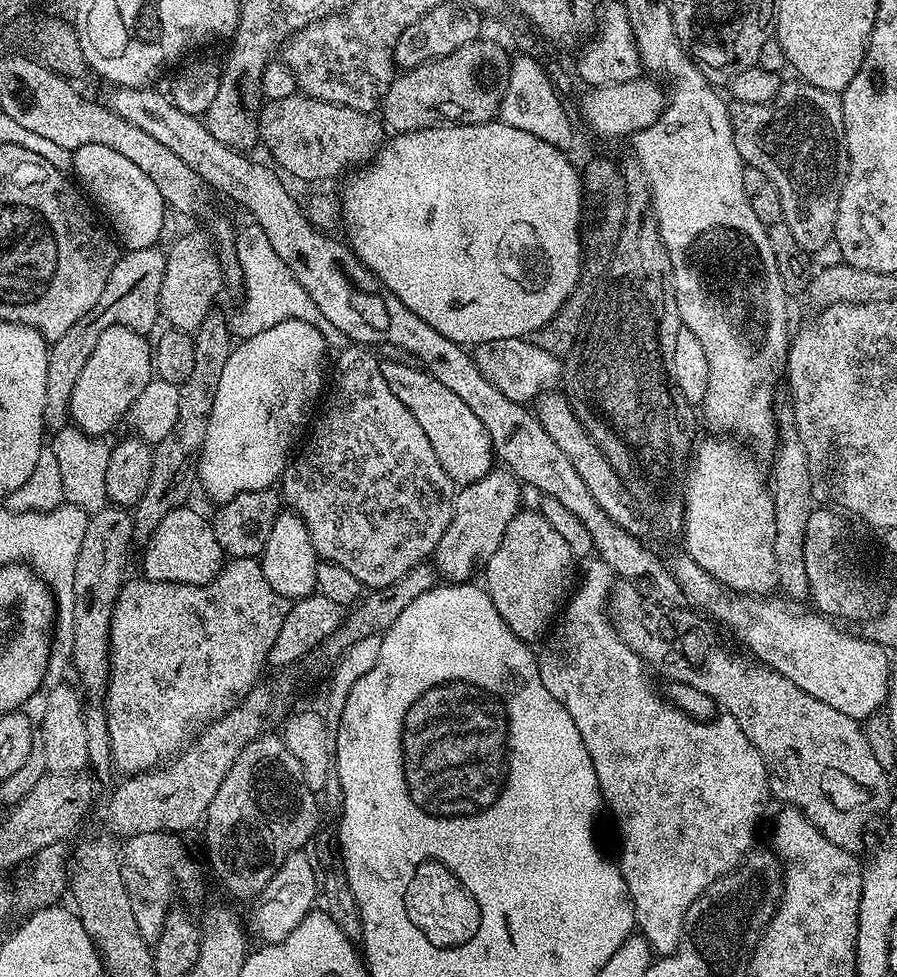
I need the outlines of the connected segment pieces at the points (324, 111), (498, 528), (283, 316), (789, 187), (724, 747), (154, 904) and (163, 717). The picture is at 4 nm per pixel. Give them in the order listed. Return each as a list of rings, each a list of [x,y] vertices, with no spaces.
[[[303,94],[267,101],[258,113],[258,123],[260,140],[276,159],[275,167],[300,180],[343,177],[369,163],[386,140],[385,129],[375,115]]]
[[[496,466],[478,478],[478,482],[463,485],[455,493],[452,517],[434,553],[434,567],[445,581],[462,584],[471,581],[476,571],[477,575],[487,568],[494,550],[502,542],[502,534],[506,534],[506,526],[521,511],[520,491],[520,481],[511,472]]]
[[[248,222],[244,229],[241,227],[237,231],[236,253],[242,266],[244,305],[237,310],[236,317],[234,315],[231,317],[230,327],[233,337],[249,340],[254,334],[262,334],[262,330],[270,330],[270,326],[278,326],[278,322],[301,320],[310,322],[310,326],[314,326],[318,334],[322,334],[324,343],[329,349],[343,350],[349,347],[350,341],[346,338],[346,334],[342,334],[342,330],[338,330],[338,326],[333,326],[326,319],[326,314],[322,314],[322,310],[314,306],[314,298],[310,298],[310,294],[302,290],[302,282],[298,282],[298,278],[294,278],[286,262],[282,262],[282,258],[274,254],[270,238],[266,238],[264,231],[255,222]]]
[[[799,78],[791,79],[785,79],[781,83],[778,94],[770,102],[765,104],[732,102],[728,105],[728,113],[734,130],[734,146],[738,146],[738,154],[743,158],[745,165],[762,170],[767,183],[776,188],[778,198],[781,199],[782,220],[790,230],[790,234],[794,234],[794,242],[798,242],[798,246],[803,252],[815,254],[815,252],[822,251],[827,244],[831,245],[833,243],[836,235],[836,219],[838,218],[838,198],[842,198],[842,186],[848,177],[848,147],[846,146],[846,134],[844,133],[844,101],[837,93],[827,92],[818,86],[810,86],[810,82]]]
[[[596,562],[596,565],[585,574],[584,581],[581,584],[579,581],[575,585],[574,591],[569,595],[562,609],[558,623],[551,629],[547,639],[543,641],[543,644],[545,643],[544,649],[539,649],[538,663],[542,686],[546,686],[546,690],[550,690],[550,694],[554,698],[558,698],[558,702],[562,706],[566,706],[566,710],[570,714],[570,718],[574,718],[574,726],[578,726],[578,734],[582,734],[582,742],[594,762],[594,774],[598,778],[603,803],[606,808],[612,811],[612,816],[616,819],[616,828],[620,831],[618,867],[624,876],[628,893],[632,899],[634,914],[636,915],[636,928],[639,935],[648,939],[653,953],[657,957],[661,957],[670,955],[680,945],[680,937],[684,935],[684,915],[689,906],[719,876],[731,872],[753,851],[752,839],[756,836],[756,827],[759,826],[760,819],[764,816],[764,807],[767,806],[768,800],[770,801],[768,767],[764,764],[762,754],[758,754],[758,750],[750,742],[750,738],[746,738],[746,734],[742,734],[742,726],[738,726],[738,722],[733,716],[720,714],[710,720],[696,720],[694,717],[685,714],[682,709],[677,708],[671,699],[664,697],[663,700],[660,697],[659,690],[652,685],[652,680],[648,677],[649,669],[646,667],[645,660],[620,639],[609,619],[609,613],[606,609],[609,607],[609,597],[614,591],[612,580],[614,581],[612,569],[603,562]]]
[[[151,832],[127,837],[123,841],[124,849],[118,852],[122,882],[125,883],[127,897],[130,898],[131,911],[134,914],[138,932],[149,946],[158,942],[158,934],[164,929],[166,914],[177,903],[179,892],[192,892],[200,884],[200,872],[175,832]]]
[[[250,556],[229,559],[219,574],[205,584],[176,584],[143,578],[131,580],[122,584],[117,594],[116,604],[113,606],[109,628],[111,672],[108,676],[106,695],[102,700],[104,709],[108,713],[112,762],[117,773],[124,772],[120,774],[151,772],[157,766],[171,761],[189,743],[188,731],[191,728],[199,729],[201,726],[211,724],[214,720],[219,720],[233,704],[237,703],[238,694],[249,692],[250,689],[257,687],[259,680],[256,679],[268,664],[268,655],[278,638],[278,630],[282,630],[282,622],[286,619],[290,603],[285,596],[278,594],[278,590],[274,590],[274,586],[270,586],[270,582],[266,582],[266,574],[262,570],[259,559]]]

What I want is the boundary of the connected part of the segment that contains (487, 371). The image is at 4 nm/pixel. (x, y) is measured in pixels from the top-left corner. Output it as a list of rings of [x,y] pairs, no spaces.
[[[506,338],[475,345],[474,359],[478,370],[490,382],[510,398],[510,402],[531,405],[542,392],[555,389],[562,380],[562,360],[554,354],[546,354],[528,338]]]

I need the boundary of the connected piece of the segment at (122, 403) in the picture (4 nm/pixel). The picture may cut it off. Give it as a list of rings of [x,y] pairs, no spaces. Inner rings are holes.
[[[110,326],[102,330],[102,338],[98,338],[90,358],[86,358],[86,366],[82,366],[82,374],[78,374],[78,382],[74,382],[74,394],[70,394],[68,414],[71,423],[87,436],[95,438],[107,437],[106,434],[116,423],[123,421],[128,415],[130,406],[146,390],[146,386],[154,378],[153,345],[143,332],[135,332],[126,326]]]

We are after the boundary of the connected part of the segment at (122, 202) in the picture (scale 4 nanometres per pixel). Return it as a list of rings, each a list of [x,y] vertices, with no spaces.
[[[91,144],[72,153],[71,171],[76,172],[75,179],[79,187],[93,201],[96,199],[100,203],[105,216],[103,219],[112,223],[111,231],[125,249],[150,248],[161,239],[166,227],[164,199],[162,194],[158,194],[158,186],[154,186],[154,182],[150,182],[150,178],[146,178],[146,174],[142,174],[142,170],[138,170],[138,166],[130,162],[130,158],[122,158],[122,154],[118,154],[118,150],[110,150],[110,146]]]

